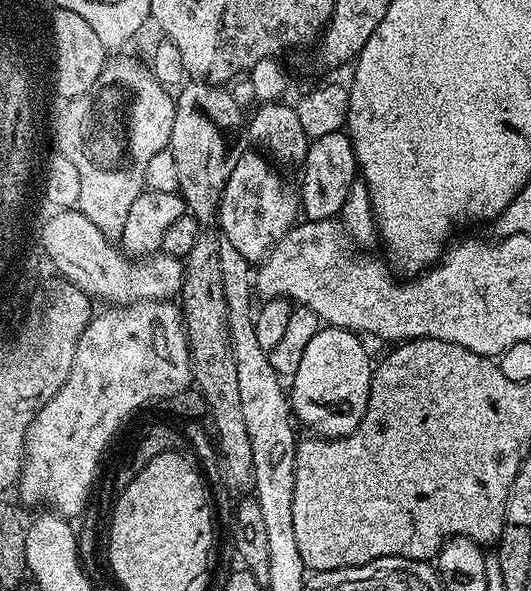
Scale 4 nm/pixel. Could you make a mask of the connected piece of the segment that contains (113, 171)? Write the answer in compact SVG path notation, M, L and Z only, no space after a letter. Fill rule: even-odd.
M120 56L105 63L102 74L98 74L98 82L94 82L86 94L64 100L62 106L64 109L56 116L55 151L70 158L78 169L82 185L78 190L78 211L86 214L86 218L90 218L90 222L94 222L94 226L98 226L98 230L105 232L109 238L119 237L122 226L126 226L126 217L130 215L130 206L134 206L134 198L145 191L146 162L167 148L170 142L170 129L174 126L176 113L173 93L157 82L147 63L139 64L128 56Z

